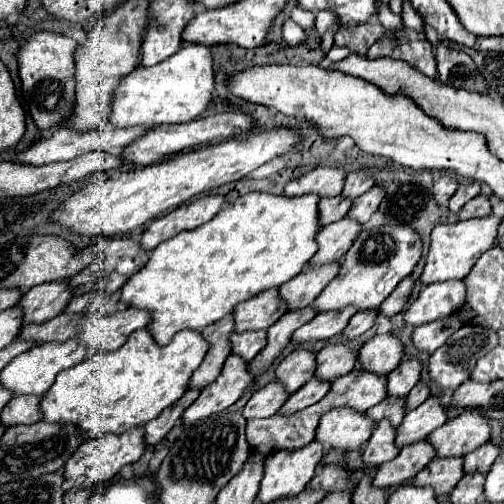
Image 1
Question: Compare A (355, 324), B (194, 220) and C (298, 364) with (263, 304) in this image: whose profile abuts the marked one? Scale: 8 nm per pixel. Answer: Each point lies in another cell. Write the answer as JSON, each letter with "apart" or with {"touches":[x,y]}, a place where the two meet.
{"A":"apart","B":"apart","C":"apart"}

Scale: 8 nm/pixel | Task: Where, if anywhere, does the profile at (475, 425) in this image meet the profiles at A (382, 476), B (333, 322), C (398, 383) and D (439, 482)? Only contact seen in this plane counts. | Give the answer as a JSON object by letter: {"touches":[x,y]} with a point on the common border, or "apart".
{"A":{"touches":[431,446]},"B":"apart","C":"apart","D":{"touches":[448,456]}}

